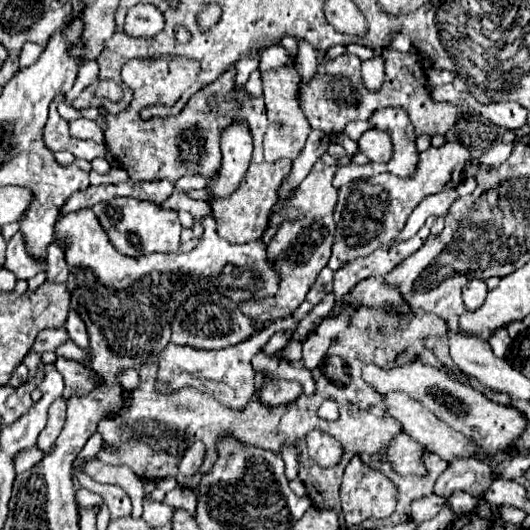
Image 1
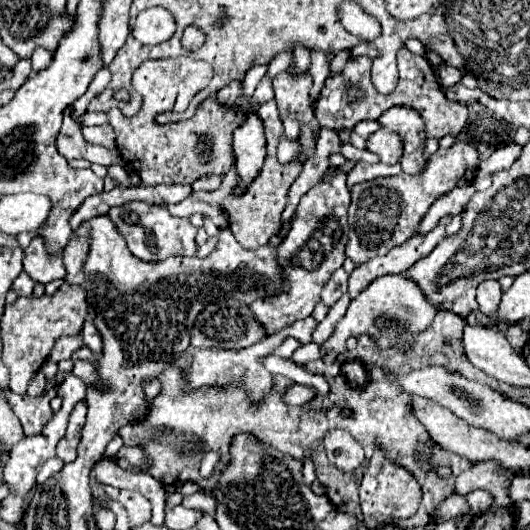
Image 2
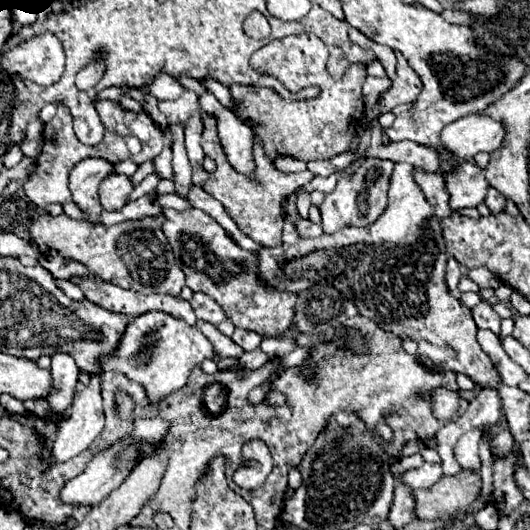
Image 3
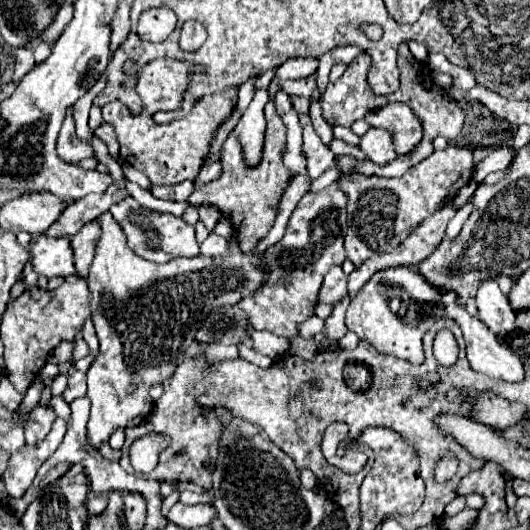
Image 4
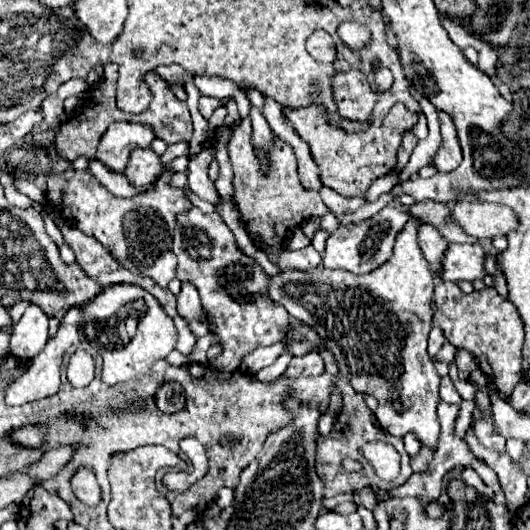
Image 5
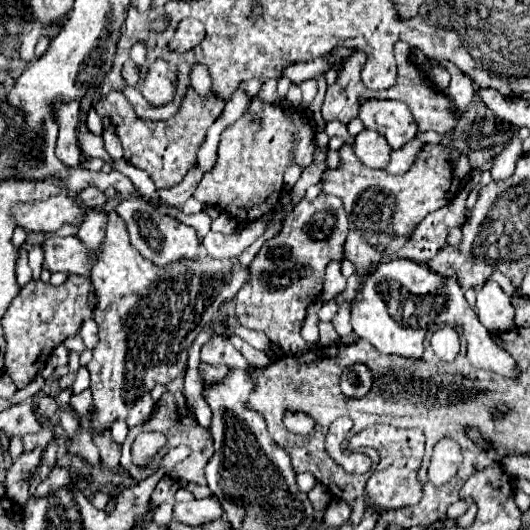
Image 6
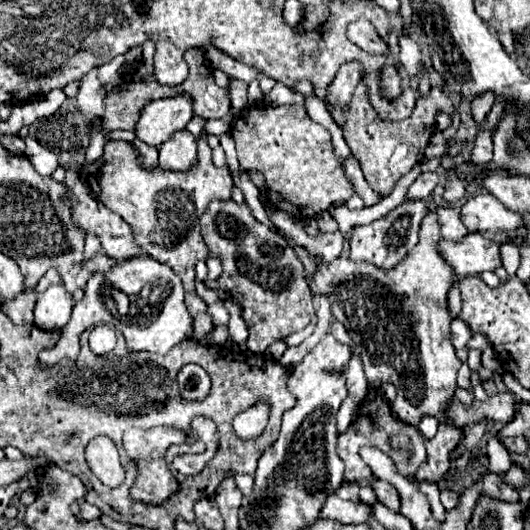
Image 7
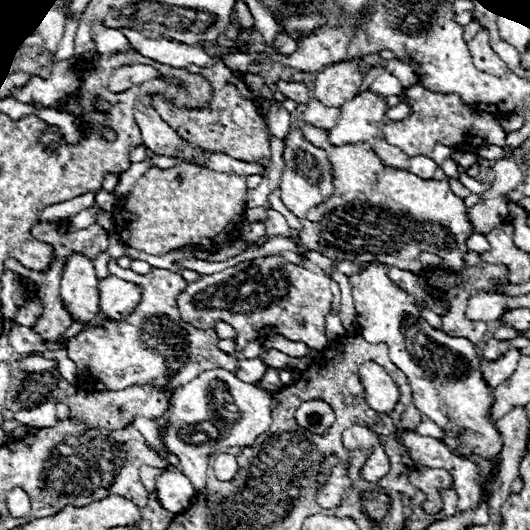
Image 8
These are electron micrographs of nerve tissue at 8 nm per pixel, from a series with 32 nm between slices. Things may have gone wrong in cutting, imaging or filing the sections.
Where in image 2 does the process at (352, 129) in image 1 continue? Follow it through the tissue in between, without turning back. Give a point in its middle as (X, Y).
(366, 128)

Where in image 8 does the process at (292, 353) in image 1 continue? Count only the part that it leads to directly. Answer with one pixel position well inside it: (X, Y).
(273, 295)

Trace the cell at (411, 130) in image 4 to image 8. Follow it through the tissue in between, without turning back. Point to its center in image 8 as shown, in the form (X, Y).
(78, 287)

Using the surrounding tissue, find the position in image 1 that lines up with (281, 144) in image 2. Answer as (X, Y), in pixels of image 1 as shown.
(268, 141)

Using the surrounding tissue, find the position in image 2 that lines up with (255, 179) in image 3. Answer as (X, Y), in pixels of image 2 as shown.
(245, 181)

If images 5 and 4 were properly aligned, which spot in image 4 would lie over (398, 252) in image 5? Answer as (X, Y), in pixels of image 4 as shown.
(123, 243)

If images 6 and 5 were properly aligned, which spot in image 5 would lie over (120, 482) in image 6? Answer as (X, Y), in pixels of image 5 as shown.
(411, 491)

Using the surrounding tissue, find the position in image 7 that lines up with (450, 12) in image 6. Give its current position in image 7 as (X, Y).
(98, 12)

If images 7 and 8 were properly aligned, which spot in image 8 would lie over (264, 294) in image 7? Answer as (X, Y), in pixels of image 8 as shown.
(281, 308)

